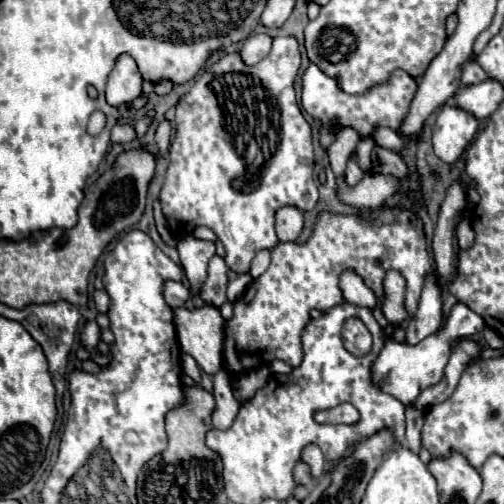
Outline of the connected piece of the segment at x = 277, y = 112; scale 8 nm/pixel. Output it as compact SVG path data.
M277 36L273 38L271 52L259 64L245 66L239 54L227 54L207 68L177 102L175 140L169 148L167 178L159 194L163 212L177 240L179 236L189 236L195 226L211 228L223 242L227 266L235 274L247 274L259 250L273 250L279 244L273 230L273 216L281 206L313 210L319 198L313 180L311 126L297 106L293 88L299 64L297 40L293 36Z

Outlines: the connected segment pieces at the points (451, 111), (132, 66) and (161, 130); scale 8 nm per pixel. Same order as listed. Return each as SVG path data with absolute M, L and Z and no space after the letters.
M445 104L439 110L433 128L435 154L447 164L455 162L477 134L477 128L479 122L473 114L465 112L455 104Z
M121 54L107 80L107 102L111 106L131 104L141 94L143 78L135 60L129 54Z
M163 120L163 122L157 126L157 132L155 132L155 142L157 142L157 146L159 146L159 154L161 154L161 156L167 154L169 136L171 136L171 124L169 124L167 120Z

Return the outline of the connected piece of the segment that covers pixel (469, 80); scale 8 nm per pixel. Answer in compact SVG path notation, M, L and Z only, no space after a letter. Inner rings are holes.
M469 60L463 64L463 74L461 74L461 82L465 86L469 84L477 84L477 82L483 82L487 80L487 72L475 62L475 60Z

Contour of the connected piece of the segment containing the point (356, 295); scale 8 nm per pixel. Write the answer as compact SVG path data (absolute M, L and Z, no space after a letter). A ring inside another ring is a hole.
M343 272L341 274L341 292L345 296L347 302L357 306L367 306L367 308L375 308L377 304L377 296L369 290L369 286L365 284L365 280L357 274L357 272Z

